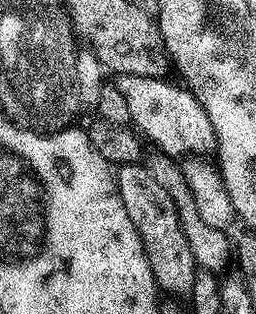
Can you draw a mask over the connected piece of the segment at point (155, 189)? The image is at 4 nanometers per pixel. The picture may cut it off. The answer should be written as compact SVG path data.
M140 163L122 165L116 171L115 181L123 209L129 215L129 220L133 223L142 242L146 262L148 262L155 279L156 289L160 293L183 292L183 294L189 294L193 290L193 278L197 265L189 250L189 244L185 242L179 216L167 192L153 178L150 169Z

